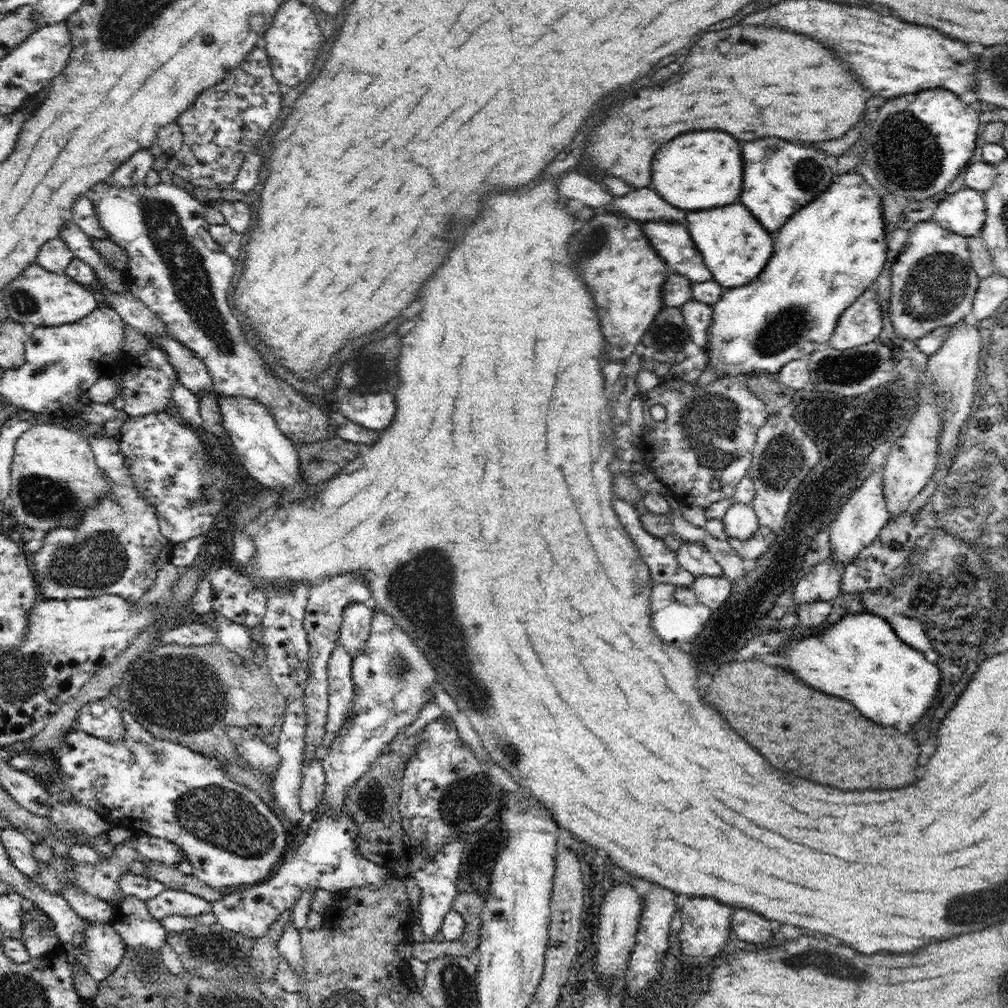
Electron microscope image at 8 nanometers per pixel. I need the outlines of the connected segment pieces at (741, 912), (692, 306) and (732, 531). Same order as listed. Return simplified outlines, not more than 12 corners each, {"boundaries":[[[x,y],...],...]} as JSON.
{"boundaries":[[[734,910],[732,928],[744,942],[762,944],[772,936],[764,916]],[[692,298],[680,306],[690,338],[706,350],[712,306]],[[733,501],[721,519],[742,543],[758,530],[752,505]]]}

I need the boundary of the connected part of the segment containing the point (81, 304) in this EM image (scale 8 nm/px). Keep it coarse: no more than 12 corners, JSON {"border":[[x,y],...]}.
{"border":[[38,262],[2,294],[8,318],[37,327],[76,322],[92,291]]}

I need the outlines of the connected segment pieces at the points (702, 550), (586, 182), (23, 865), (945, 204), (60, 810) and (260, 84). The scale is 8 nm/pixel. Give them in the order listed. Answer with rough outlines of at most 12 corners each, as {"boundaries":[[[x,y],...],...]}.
{"boundaries":[[[700,542],[676,551],[684,570],[696,576],[723,576],[722,567]],[[578,172],[560,178],[558,190],[574,204],[594,209],[615,198],[604,185]],[[8,827],[1,838],[12,865],[28,877],[39,872],[34,845]],[[982,192],[946,195],[932,221],[963,237],[985,222]],[[74,798],[52,804],[49,817],[61,832],[96,838],[109,831],[92,808]],[[264,44],[176,118],[168,169],[232,187],[278,116]]]}

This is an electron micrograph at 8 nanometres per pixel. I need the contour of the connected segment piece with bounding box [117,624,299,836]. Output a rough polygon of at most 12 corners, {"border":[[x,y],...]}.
{"border":[[161,644],[117,696],[154,738],[220,761],[292,836],[273,778],[247,768],[228,726],[279,741],[287,702],[256,656]]}

